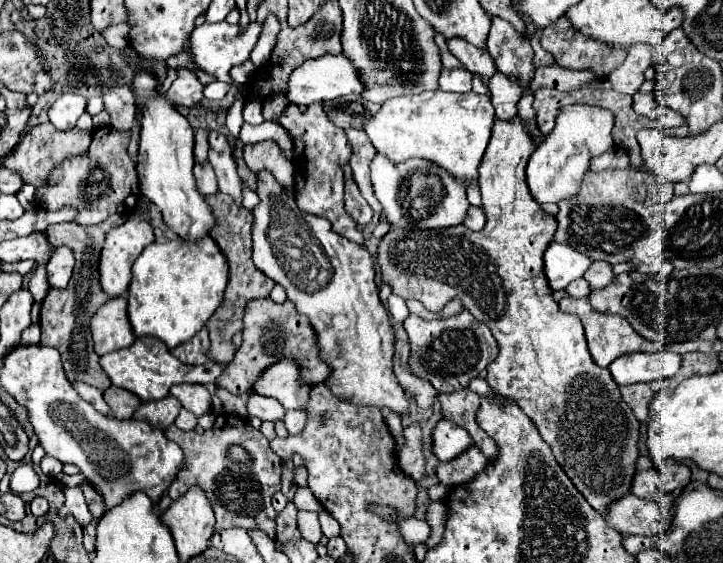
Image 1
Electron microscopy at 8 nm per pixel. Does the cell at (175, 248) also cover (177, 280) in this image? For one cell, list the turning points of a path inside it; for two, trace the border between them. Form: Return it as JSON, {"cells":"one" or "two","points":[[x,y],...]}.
{"cells":"one","points":[[157,262]]}

